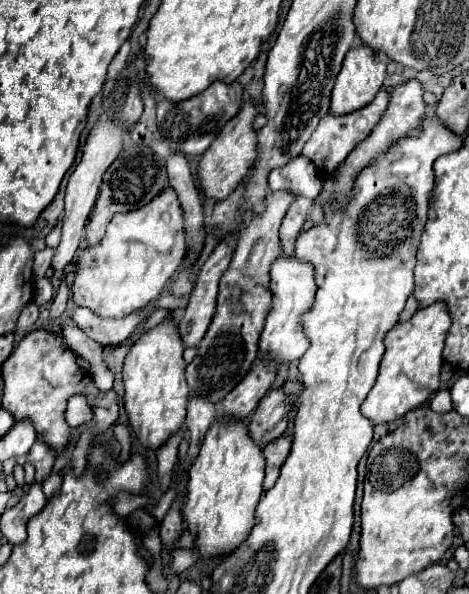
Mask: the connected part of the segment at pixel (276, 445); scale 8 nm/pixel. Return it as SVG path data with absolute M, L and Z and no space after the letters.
M279 436L277 440L269 442L263 448L263 454L265 454L265 460L267 460L267 466L265 466L265 482L263 482L263 488L265 490L273 488L273 484L277 482L279 470L281 470L285 458L289 456L289 450L291 450L291 436Z

